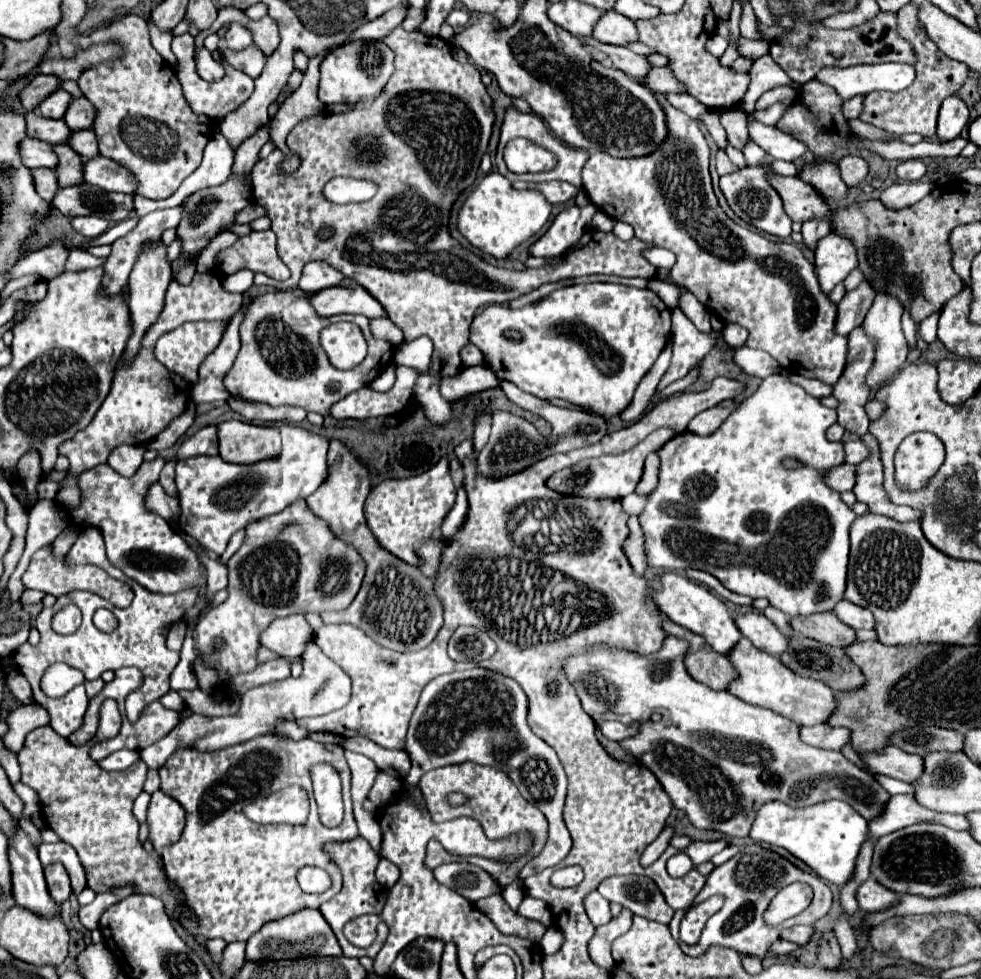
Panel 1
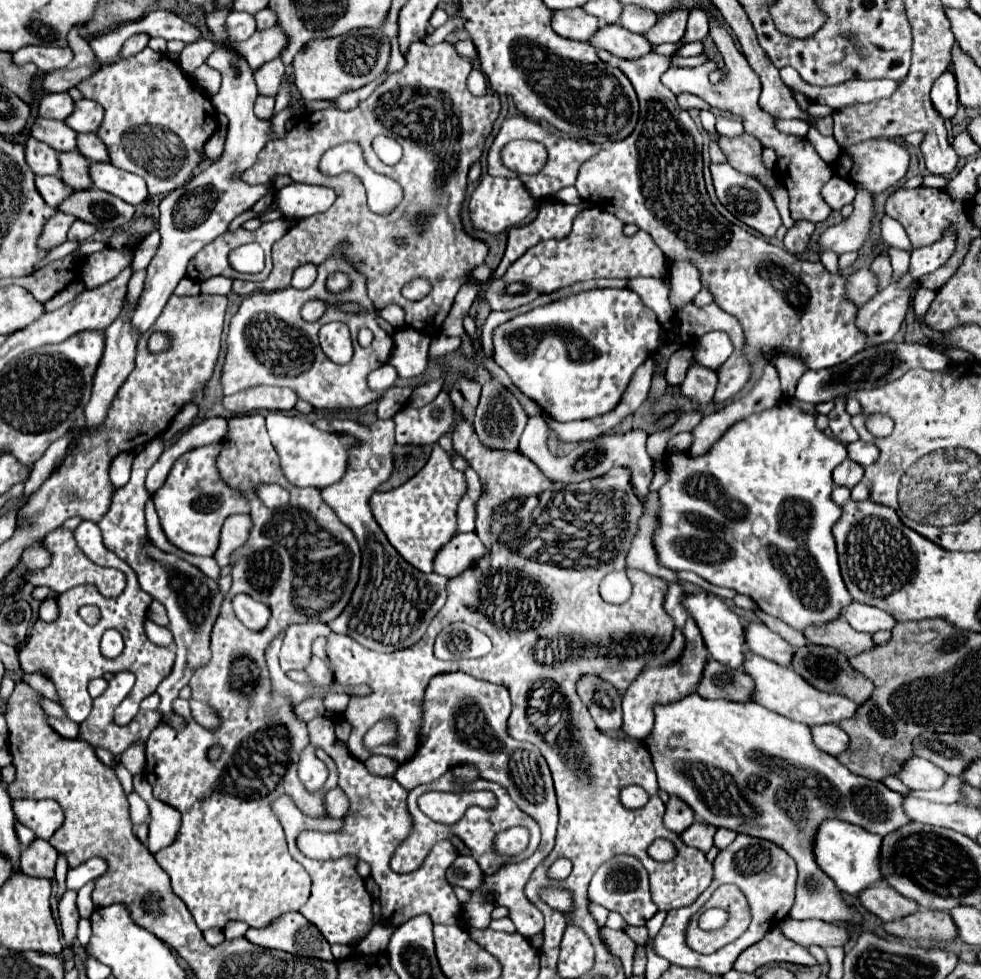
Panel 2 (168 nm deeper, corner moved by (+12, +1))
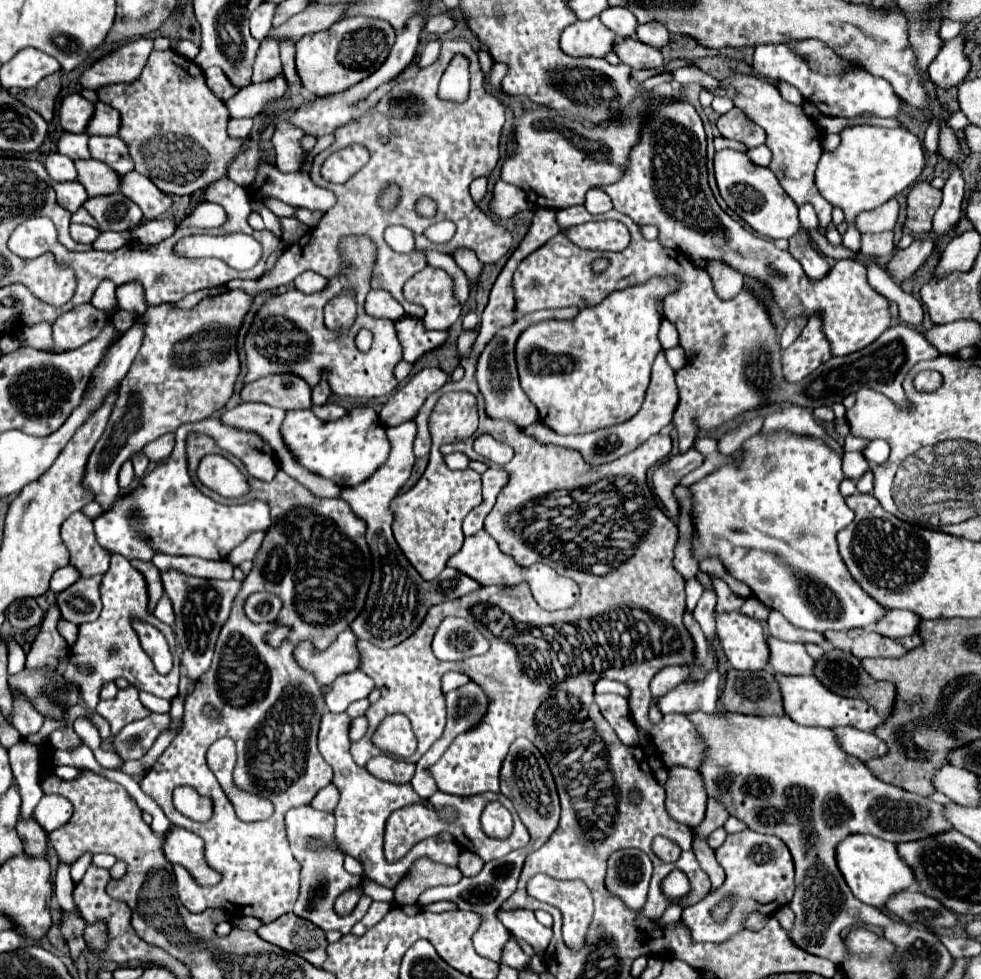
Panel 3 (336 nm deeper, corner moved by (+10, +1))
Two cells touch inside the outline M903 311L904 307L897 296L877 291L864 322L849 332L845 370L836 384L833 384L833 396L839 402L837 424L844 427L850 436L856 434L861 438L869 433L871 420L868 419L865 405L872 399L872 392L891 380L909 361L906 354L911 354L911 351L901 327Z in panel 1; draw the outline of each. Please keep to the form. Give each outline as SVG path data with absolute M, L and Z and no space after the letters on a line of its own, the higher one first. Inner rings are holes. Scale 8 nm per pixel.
M877 291L872 307L861 324L866 334L873 338L873 343L875 343L875 357L873 357L872 367L870 367L865 377L865 385L869 387L871 392L885 385L887 380L891 380L902 369L903 365L909 361L909 358L906 359L906 354L911 354L911 351L909 344L906 343L901 327L903 311L904 307L900 300L897 299L897 296L885 291Z
M858 326L849 332L848 353L846 357L845 370L841 373L840 379L833 384L833 396L838 399L837 407L837 424L844 427L848 431L848 435L856 434L856 436L864 437L865 433L869 433L868 415L865 411L865 405L872 399L872 392L865 385L865 377L872 367L873 357L875 357L875 343L870 338L863 326Z

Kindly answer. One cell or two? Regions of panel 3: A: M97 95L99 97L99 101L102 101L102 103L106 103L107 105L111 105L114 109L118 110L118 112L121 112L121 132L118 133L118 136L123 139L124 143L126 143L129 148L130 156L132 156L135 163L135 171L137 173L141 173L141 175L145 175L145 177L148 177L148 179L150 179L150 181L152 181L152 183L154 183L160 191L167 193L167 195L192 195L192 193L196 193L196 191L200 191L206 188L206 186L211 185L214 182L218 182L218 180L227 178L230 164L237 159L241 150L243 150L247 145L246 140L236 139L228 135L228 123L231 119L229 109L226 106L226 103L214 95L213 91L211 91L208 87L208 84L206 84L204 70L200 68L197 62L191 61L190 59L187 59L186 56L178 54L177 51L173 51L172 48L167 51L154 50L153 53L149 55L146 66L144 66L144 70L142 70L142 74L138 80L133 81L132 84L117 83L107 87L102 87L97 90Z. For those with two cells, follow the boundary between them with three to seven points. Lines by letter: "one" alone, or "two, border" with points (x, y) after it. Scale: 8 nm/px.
A: one

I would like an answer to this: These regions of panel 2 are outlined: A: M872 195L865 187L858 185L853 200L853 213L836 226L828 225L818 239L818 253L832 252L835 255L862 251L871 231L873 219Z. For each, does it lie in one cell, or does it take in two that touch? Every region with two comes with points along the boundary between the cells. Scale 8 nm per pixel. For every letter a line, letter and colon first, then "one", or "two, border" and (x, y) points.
A: one

